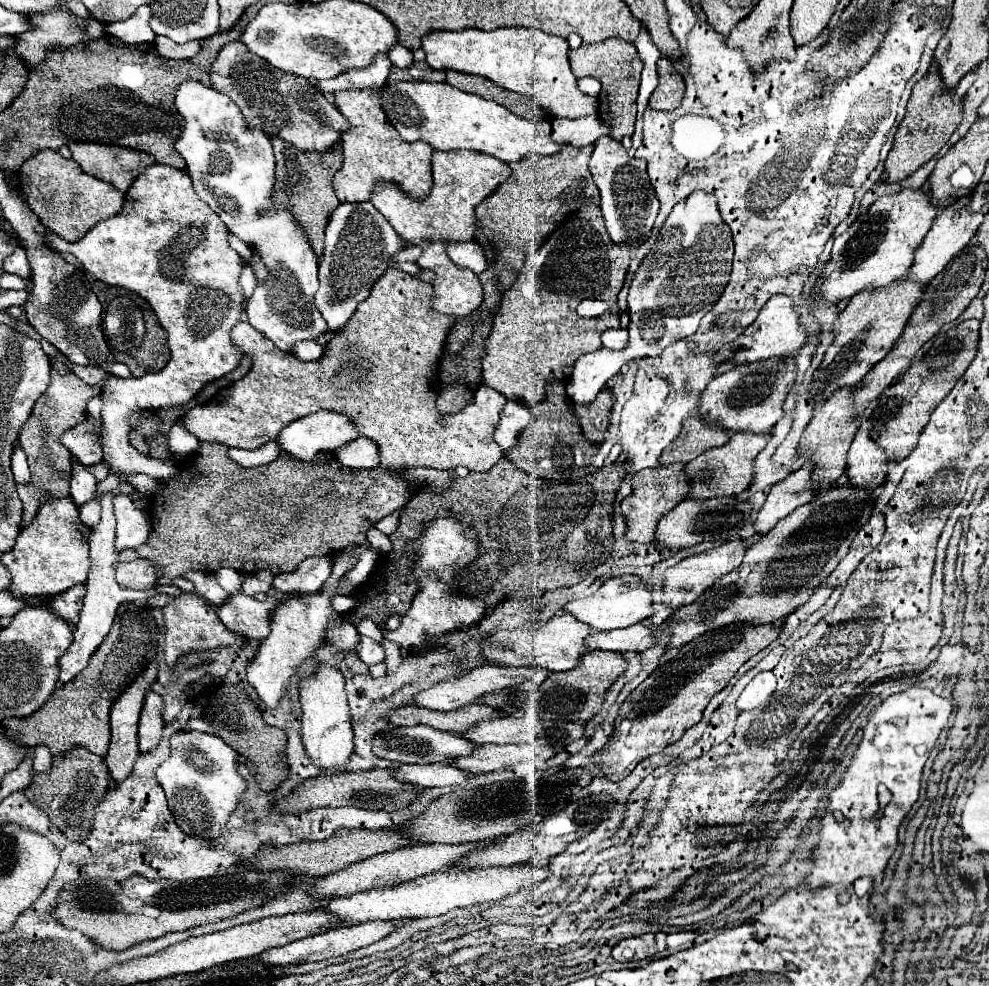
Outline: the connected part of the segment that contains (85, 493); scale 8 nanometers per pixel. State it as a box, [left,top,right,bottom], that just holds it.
[71,463,97,509]

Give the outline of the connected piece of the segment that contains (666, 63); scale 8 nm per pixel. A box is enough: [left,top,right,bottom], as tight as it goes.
[649,57,685,111]

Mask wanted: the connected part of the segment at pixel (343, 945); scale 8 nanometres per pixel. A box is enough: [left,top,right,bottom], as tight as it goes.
[253,921,397,965]

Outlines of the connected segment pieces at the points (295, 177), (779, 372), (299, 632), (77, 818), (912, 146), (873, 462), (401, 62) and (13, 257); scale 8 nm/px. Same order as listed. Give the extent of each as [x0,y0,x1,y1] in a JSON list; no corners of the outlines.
[[271,137,343,255],[697,353,795,433],[247,547,377,707],[25,747,111,839],[885,65,961,183],[845,405,887,491],[389,44,413,68],[3,245,31,279]]

